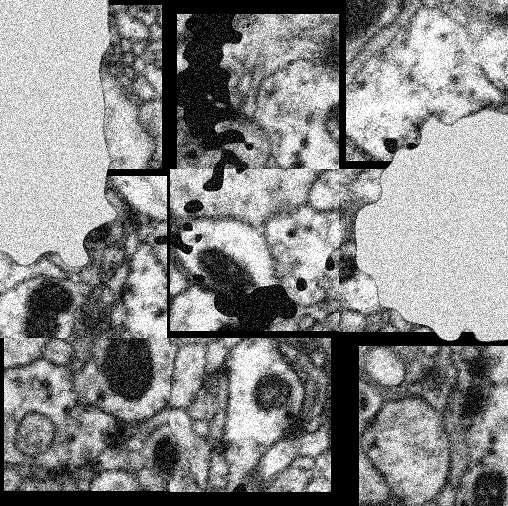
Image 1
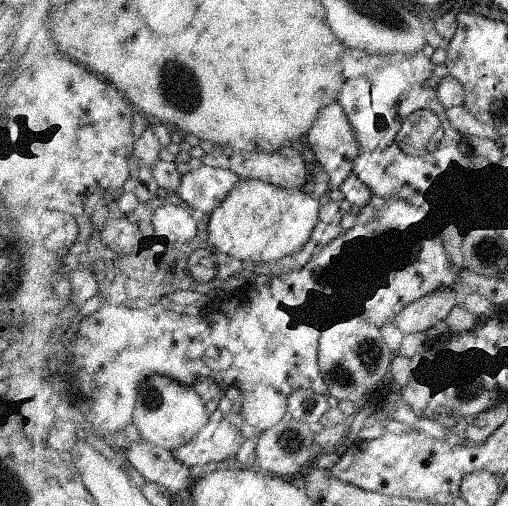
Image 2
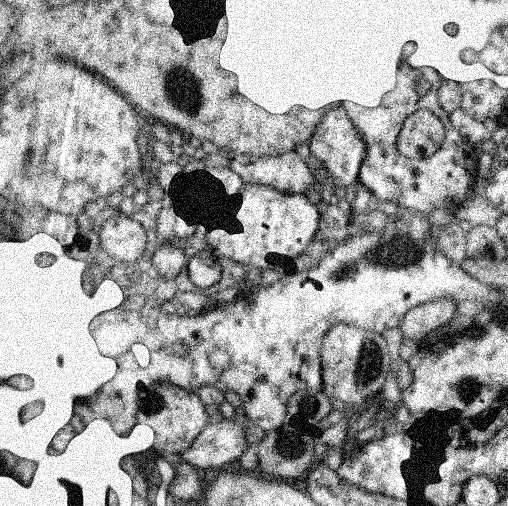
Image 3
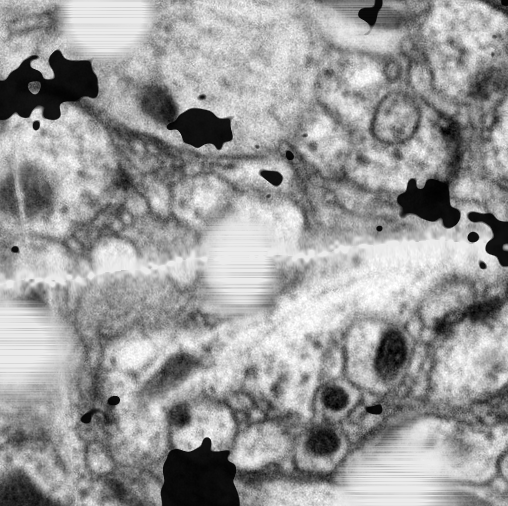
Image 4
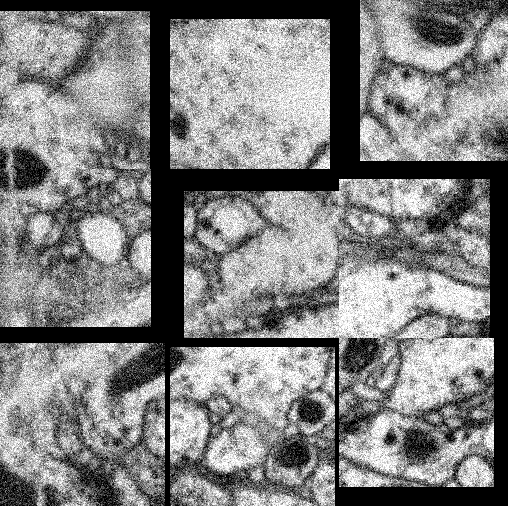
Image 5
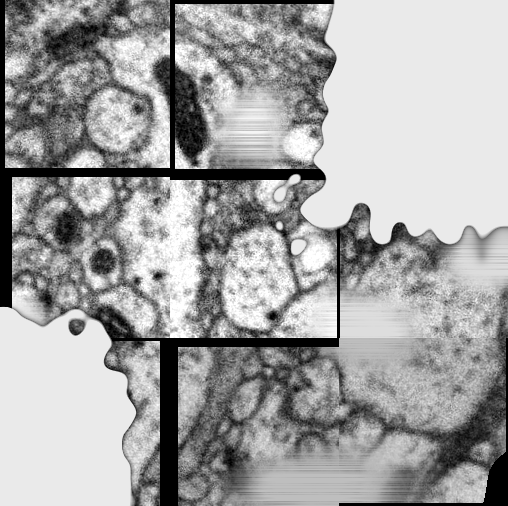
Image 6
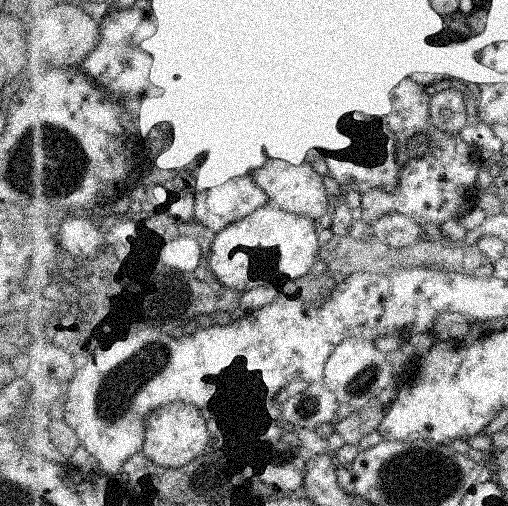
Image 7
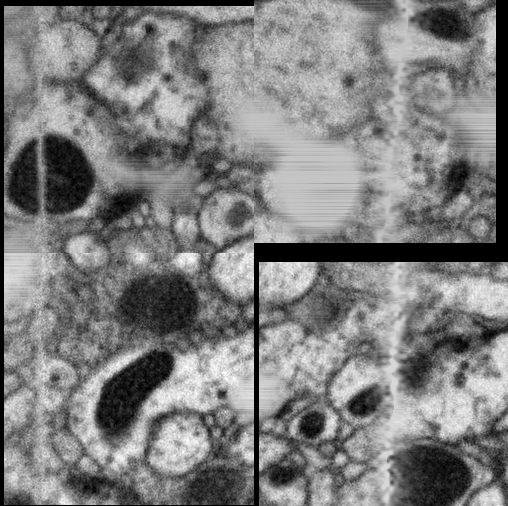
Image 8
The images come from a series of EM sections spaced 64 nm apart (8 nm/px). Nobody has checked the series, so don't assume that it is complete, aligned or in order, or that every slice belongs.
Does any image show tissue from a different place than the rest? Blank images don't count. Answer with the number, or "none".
none

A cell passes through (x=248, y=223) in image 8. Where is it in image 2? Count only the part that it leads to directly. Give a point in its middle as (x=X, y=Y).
(x=205, y=188)

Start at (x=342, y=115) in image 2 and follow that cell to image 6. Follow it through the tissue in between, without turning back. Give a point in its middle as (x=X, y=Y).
(x=318, y=396)

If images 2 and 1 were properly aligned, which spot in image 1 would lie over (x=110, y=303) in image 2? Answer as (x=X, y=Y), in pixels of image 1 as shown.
(x=255, y=114)

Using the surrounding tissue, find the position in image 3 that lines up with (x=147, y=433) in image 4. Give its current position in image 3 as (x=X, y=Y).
(x=117, y=419)

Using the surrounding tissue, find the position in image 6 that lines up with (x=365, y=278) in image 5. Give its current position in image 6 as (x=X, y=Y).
(x=203, y=371)

